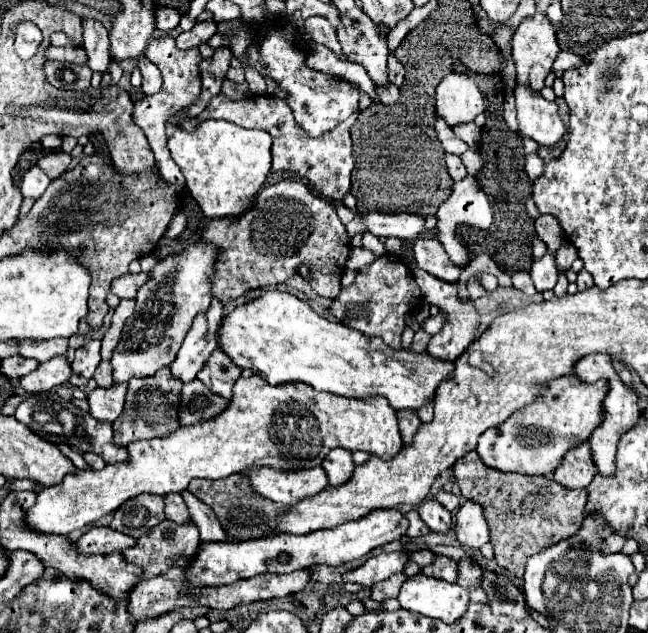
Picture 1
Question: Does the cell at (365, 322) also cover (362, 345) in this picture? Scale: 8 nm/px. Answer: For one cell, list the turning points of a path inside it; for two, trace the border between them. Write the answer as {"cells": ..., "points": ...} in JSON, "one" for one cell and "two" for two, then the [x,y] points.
{"cells":"two","points":[[335,321],[345,323],[348,328],[358,330],[364,336],[382,339],[384,344],[387,344],[394,350],[402,349]]}

